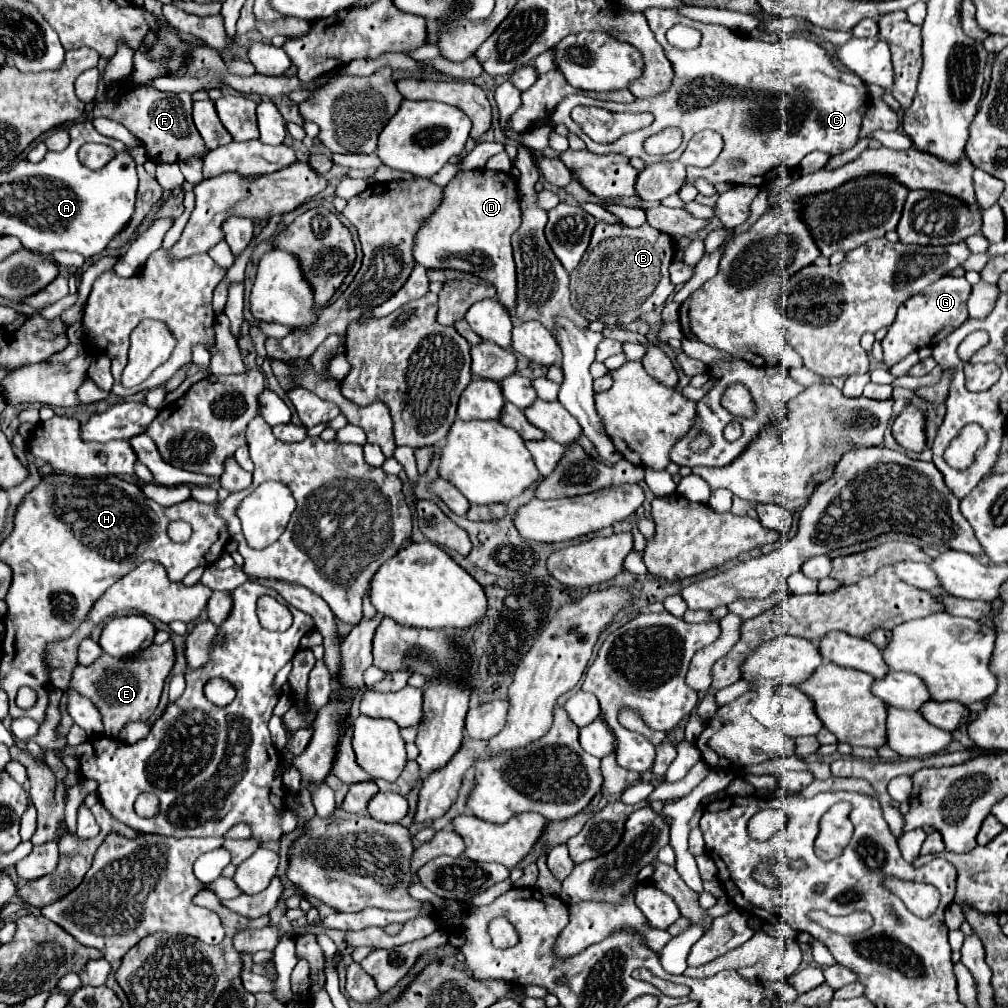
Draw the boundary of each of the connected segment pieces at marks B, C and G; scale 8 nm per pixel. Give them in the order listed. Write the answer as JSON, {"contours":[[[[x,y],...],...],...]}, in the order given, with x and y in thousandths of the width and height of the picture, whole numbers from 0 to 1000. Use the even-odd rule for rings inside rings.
{"contours":[[[[593,220],[573,268],[565,272],[565,298],[583,317],[589,315],[603,323],[625,321],[659,302],[663,292],[669,290],[669,282],[663,278],[663,264],[667,262],[669,252],[669,238],[663,232],[649,228],[643,220],[635,226],[625,226],[617,220]]],[[[645,8],[639,12],[651,40],[659,46],[661,56],[665,58],[671,77],[669,77],[669,85],[665,85],[665,89],[661,93],[655,93],[653,97],[645,97],[645,99],[631,99],[629,103],[611,103],[611,101],[593,101],[587,99],[583,95],[577,93],[565,93],[562,95],[550,109],[548,117],[550,123],[560,123],[567,133],[575,135],[581,141],[581,147],[589,153],[619,153],[623,157],[633,155],[637,159],[673,159],[683,143],[683,139],[702,127],[702,129],[710,129],[716,133],[718,137],[718,149],[716,153],[710,157],[710,161],[702,167],[690,167],[690,165],[683,165],[683,181],[687,181],[692,175],[698,175],[704,183],[712,183],[712,181],[726,181],[726,183],[742,183],[742,185],[756,185],[760,181],[766,181],[768,175],[772,175],[774,171],[778,173],[786,173],[794,159],[804,153],[806,149],[815,149],[821,151],[823,155],[829,155],[841,147],[845,147],[851,139],[851,131],[853,131],[853,123],[855,123],[855,115],[857,115],[857,107],[861,101],[861,87],[857,85],[857,81],[849,75],[843,73],[839,69],[829,67],[829,63],[825,62],[825,58],[821,56],[821,52],[812,46],[806,38],[796,36],[796,34],[786,34],[780,40],[772,40],[772,42],[756,42],[750,38],[736,38],[732,32],[724,30],[722,26],[714,26],[714,24],[698,24],[698,22],[690,22],[685,20],[681,16],[671,14],[669,10],[655,10],[655,8]],[[669,24],[683,24],[688,26],[696,32],[696,42],[692,48],[688,50],[673,50],[669,46],[663,44],[661,40],[661,30],[667,28]],[[567,105],[597,105],[601,109],[609,109],[609,111],[639,111],[645,109],[649,113],[649,121],[647,125],[641,125],[637,129],[631,129],[627,133],[617,135],[615,139],[611,139],[609,143],[593,143],[589,139],[585,139],[581,133],[565,117],[565,107]],[[659,127],[675,127],[679,141],[673,149],[669,149],[663,155],[645,155],[639,151],[637,143],[643,135],[653,133]],[[726,159],[736,159],[738,163],[734,165],[726,165]]],[[[938,274],[938,276],[933,276],[931,280],[923,282],[915,292],[909,292],[907,296],[903,296],[903,300],[897,300],[891,306],[891,313],[875,337],[877,361],[883,365],[907,347],[913,347],[921,341],[929,343],[935,335],[938,335],[950,323],[954,323],[954,319],[960,315],[958,298],[962,294],[962,288],[964,288],[964,284],[960,282],[960,278],[956,274],[954,276]]]]}

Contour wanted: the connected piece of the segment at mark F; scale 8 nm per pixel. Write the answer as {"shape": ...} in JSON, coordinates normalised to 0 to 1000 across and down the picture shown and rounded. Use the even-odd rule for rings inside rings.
{"shape":[[[131,85],[117,93],[115,99],[97,101],[93,115],[105,115],[121,121],[145,147],[155,163],[171,163],[187,157],[202,157],[206,153],[200,135],[190,121],[190,95],[187,91],[159,91],[149,85]]]}

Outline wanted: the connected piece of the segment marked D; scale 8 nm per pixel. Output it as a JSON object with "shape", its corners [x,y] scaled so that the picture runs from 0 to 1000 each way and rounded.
{"shape":[[[466,169],[450,175],[450,179],[442,185],[442,196],[438,204],[423,218],[423,224],[415,230],[411,256],[423,268],[427,266],[456,266],[458,270],[470,272],[492,286],[494,298],[508,310],[512,300],[512,266],[508,256],[506,234],[518,222],[518,208],[514,196],[514,181],[506,171],[488,171],[488,169]]]}

